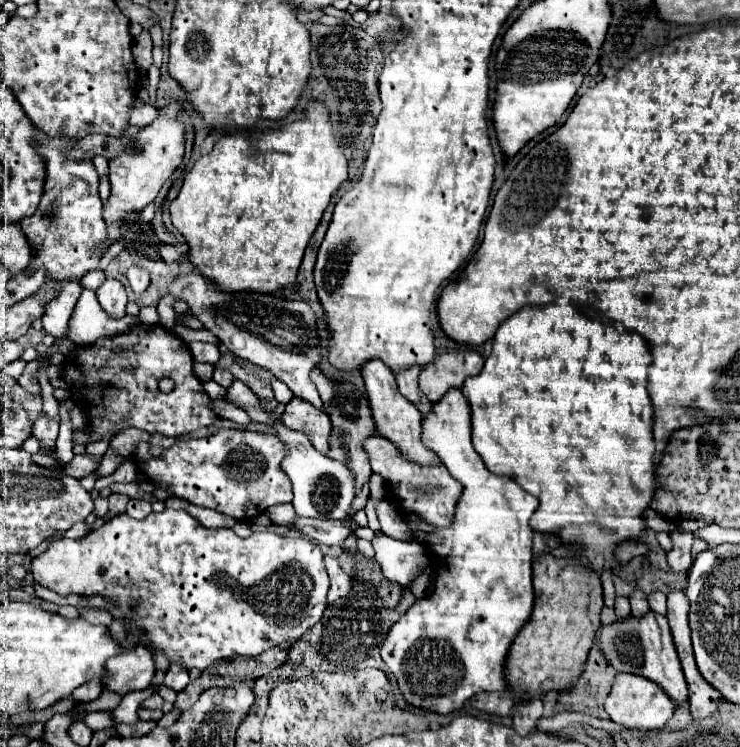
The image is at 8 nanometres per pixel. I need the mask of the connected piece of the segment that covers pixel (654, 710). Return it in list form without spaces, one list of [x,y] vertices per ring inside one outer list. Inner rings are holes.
[[[630,673],[616,675],[616,683],[612,685],[612,691],[606,699],[604,709],[614,723],[632,727],[632,729],[660,729],[674,715],[674,703],[660,691],[660,687],[656,687],[652,681],[644,677],[630,675]]]

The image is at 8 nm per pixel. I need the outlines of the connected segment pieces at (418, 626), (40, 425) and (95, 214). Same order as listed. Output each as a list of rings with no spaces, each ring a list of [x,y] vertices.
[[[460,389],[448,391],[444,399],[432,405],[432,411],[422,421],[424,445],[434,451],[446,465],[450,475],[464,485],[464,493],[456,505],[456,519],[452,527],[438,529],[432,535],[416,533],[432,559],[436,561],[436,587],[430,597],[418,599],[390,629],[382,643],[382,659],[390,673],[396,677],[400,693],[410,707],[448,715],[460,709],[472,695],[482,691],[506,691],[504,659],[508,647],[520,625],[524,625],[532,613],[534,591],[532,591],[532,537],[528,521],[538,507],[538,499],[526,493],[518,483],[508,477],[490,473],[480,455],[472,447],[470,429],[470,405]]]
[[[44,415],[38,417],[32,429],[32,437],[38,439],[42,453],[50,453],[54,449],[56,437],[58,437],[58,421],[48,421]]]
[[[38,131],[40,155],[46,163],[46,185],[40,207],[32,217],[20,221],[28,243],[34,247],[36,257],[46,265],[46,275],[58,281],[82,279],[88,271],[96,269],[102,257],[102,243],[106,241],[106,225],[102,219],[102,201],[98,197],[98,173],[92,163],[68,163],[60,151],[72,147],[64,137],[50,137]]]

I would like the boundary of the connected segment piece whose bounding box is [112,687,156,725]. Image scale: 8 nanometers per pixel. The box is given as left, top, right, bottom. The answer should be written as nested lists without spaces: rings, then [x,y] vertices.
[[[148,687],[148,689],[144,689],[144,691],[136,691],[136,693],[126,695],[126,697],[120,701],[120,705],[112,711],[114,721],[116,721],[116,723],[128,723],[128,725],[138,723],[140,719],[138,719],[138,713],[136,713],[136,711],[138,711],[138,707],[140,707],[140,701],[148,699],[154,691],[156,691],[156,687]]]

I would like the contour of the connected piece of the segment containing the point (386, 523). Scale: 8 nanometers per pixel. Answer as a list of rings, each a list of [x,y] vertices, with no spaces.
[[[380,501],[376,505],[376,515],[378,515],[378,521],[382,525],[382,531],[388,537],[394,537],[394,539],[400,539],[400,541],[412,541],[414,539],[408,525],[404,523],[404,519],[396,511],[392,511],[386,501]]]

